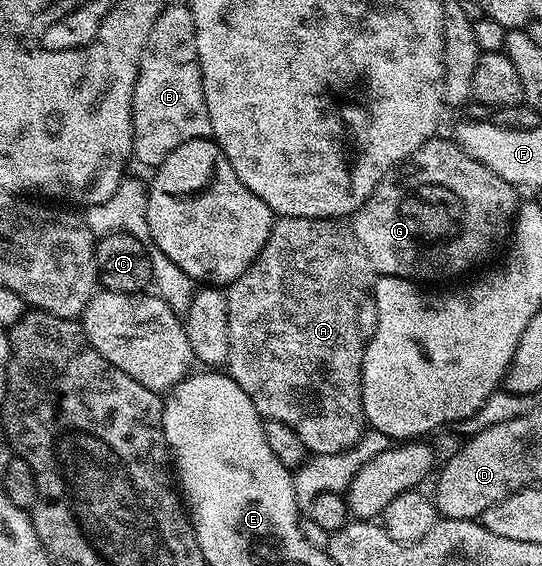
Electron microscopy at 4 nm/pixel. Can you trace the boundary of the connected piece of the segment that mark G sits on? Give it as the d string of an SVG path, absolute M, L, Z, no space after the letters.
M431 139L426 141L411 157L407 157L401 165L391 169L383 177L381 183L375 187L367 201L352 215L354 234L360 243L360 247L364 247L364 251L368 255L368 263L372 263L375 274L383 277L406 277L410 281L417 281L419 283L434 283L437 277L458 277L461 273L468 272L473 265L478 265L481 261L488 260L497 251L498 244L502 240L503 244L511 232L520 204L520 196L518 197L519 190L504 179L500 179L500 175L496 175L496 171L484 167L484 163L480 163L476 159L469 157L453 140L438 140Z

